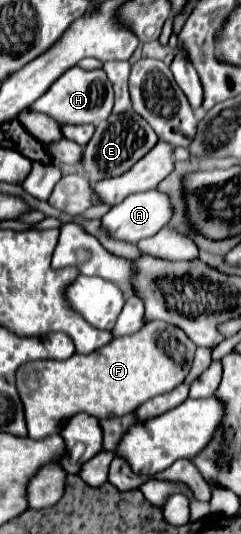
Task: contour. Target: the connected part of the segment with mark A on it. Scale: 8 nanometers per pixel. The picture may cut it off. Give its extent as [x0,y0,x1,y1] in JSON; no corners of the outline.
[102,189,172,243]

